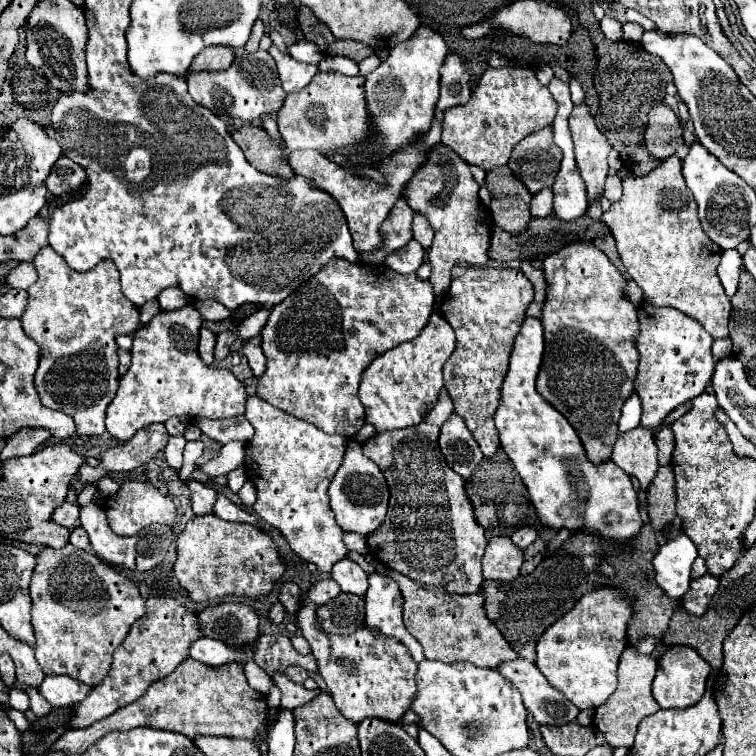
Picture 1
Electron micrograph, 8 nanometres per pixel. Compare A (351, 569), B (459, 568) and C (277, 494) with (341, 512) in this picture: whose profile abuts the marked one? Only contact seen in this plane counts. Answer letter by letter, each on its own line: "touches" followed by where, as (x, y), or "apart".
A: apart
B: touches (386, 484)
C: touches (328, 487)

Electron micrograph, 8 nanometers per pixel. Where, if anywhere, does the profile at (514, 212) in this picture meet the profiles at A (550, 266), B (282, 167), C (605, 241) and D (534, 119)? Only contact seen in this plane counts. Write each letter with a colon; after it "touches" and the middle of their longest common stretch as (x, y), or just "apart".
A: apart
B: apart
C: touches (511, 234)
D: touches (497, 167)

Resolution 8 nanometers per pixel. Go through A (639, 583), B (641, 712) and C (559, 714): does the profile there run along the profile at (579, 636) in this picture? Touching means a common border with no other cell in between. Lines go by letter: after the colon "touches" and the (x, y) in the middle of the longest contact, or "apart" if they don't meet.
A: touches (578, 599)
B: touches (617, 679)
C: touches (555, 688)

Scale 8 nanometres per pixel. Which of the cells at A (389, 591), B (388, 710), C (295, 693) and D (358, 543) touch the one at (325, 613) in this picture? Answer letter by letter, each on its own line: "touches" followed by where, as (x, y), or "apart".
A: touches (364, 610)
B: touches (330, 633)
C: apart
D: apart

